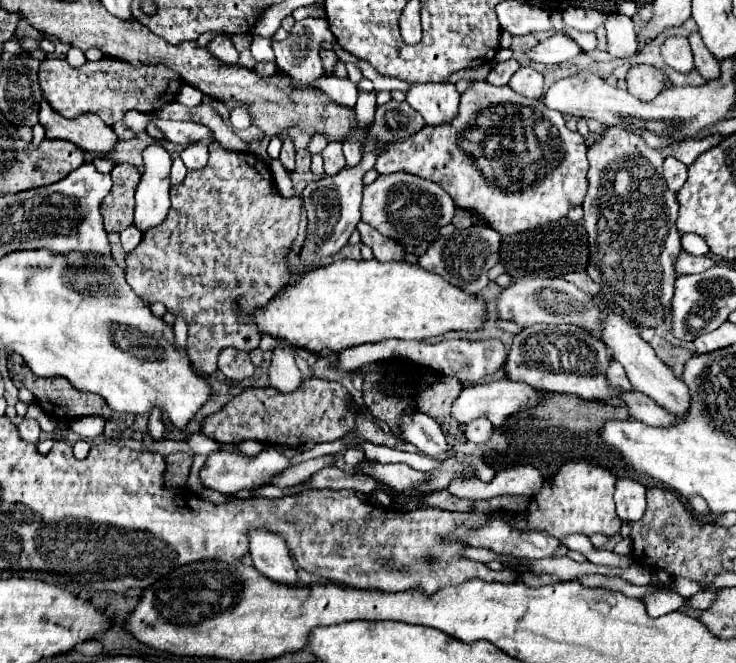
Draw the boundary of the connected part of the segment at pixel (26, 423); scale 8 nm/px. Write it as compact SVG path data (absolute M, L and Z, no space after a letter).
M24 418L22 420L22 424L18 426L18 430L20 430L20 436L26 440L26 442L32 442L32 444L36 444L38 440L40 440L40 424L38 424L38 420L34 420L34 418Z

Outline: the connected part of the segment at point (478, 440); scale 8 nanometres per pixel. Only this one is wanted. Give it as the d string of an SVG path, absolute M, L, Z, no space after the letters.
M476 418L472 422L466 424L464 428L464 436L468 442L474 442L474 444L482 444L486 442L490 436L492 436L492 422L488 418Z

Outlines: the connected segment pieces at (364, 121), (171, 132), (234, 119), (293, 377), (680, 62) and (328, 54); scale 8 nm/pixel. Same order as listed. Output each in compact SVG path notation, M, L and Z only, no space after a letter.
M358 92L358 102L354 110L356 110L356 122L360 122L360 126L368 126L368 122L374 120L376 112L376 92Z
M148 114L148 118L154 118L154 124L166 134L166 138L174 144L192 144L200 142L202 138L212 136L212 132L206 126L200 124L182 124L182 122L166 122L156 118L156 114Z
M234 106L230 110L230 124L232 128L248 128L252 124L252 118L248 114L248 106Z
M276 348L272 364L268 368L270 386L274 390L280 390L282 394L288 394L292 390L298 390L304 382L304 374L294 362L294 354L288 348Z
M668 36L664 40L664 44L660 46L660 50L662 50L664 62L668 66L672 66L674 70L690 72L694 68L694 60L692 60L688 38L684 38L684 36Z
M322 48L322 64L324 64L324 74L334 74L336 64L340 62L340 58L336 56L336 52L332 48Z

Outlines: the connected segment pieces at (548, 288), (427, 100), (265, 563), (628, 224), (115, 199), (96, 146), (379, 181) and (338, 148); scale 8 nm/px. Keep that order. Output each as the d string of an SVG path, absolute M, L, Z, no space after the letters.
M520 278L508 288L504 288L496 298L498 318L514 320L520 326L532 324L578 324L584 326L590 334L602 338L600 332L600 312L590 302L590 296L576 286L560 280L560 278Z
M412 82L406 92L406 102L424 116L426 124L444 124L458 112L460 94L452 82Z
M252 530L250 534L250 558L254 568L266 578L280 584L296 584L296 568L288 554L284 540L268 530Z
M608 128L602 138L588 148L590 188L584 198L584 228L588 232L590 260L586 274L600 284L602 296L608 298L608 302L620 306L628 316L636 318L638 326L642 328L658 328L664 324L664 316L668 316L672 306L674 284L678 278L674 270L678 254L682 252L680 232L674 224L678 216L678 202L662 178L662 162L666 156L670 156L670 152L672 148L648 148L640 136L624 128Z
M116 164L110 176L114 186L104 198L100 212L104 216L106 232L120 232L132 224L134 188L140 180L140 172L132 164Z
M42 100L42 104L40 104L40 124L46 128L46 138L68 140L68 142L76 144L80 150L88 150L98 156L108 156L114 150L114 146L118 144L116 132L108 124L104 124L96 114L82 114L80 118L68 120L68 118L56 114L56 110L52 110L46 100Z
M406 172L378 176L372 184L364 186L364 200L360 206L362 222L370 224L386 238L398 240L404 246L434 242L440 236L440 228L452 222L454 212L456 204L446 190L430 180Z
M330 142L322 150L322 158L324 158L324 170L326 170L326 174L338 174L344 168L342 144L340 142Z

